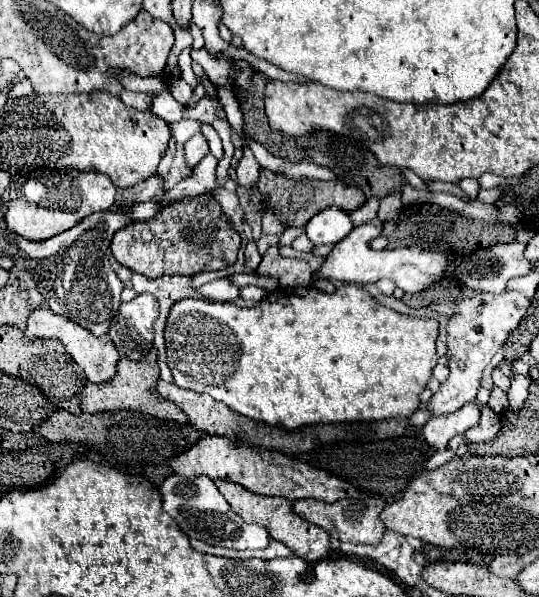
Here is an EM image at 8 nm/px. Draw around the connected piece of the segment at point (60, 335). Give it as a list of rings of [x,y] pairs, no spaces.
[[[36,308],[30,318],[28,318],[28,324],[26,326],[54,326],[54,334],[50,330],[50,334],[44,334],[44,338],[56,338],[64,344],[66,352],[74,358],[74,362],[86,372],[86,378],[94,384],[104,384],[108,380],[114,378],[116,374],[116,364],[118,364],[118,350],[114,346],[114,342],[110,340],[108,334],[102,334],[102,336],[94,336],[92,332],[88,332],[86,328],[78,326],[76,322],[68,320],[66,316],[58,316],[54,314],[52,310],[48,308]]]

